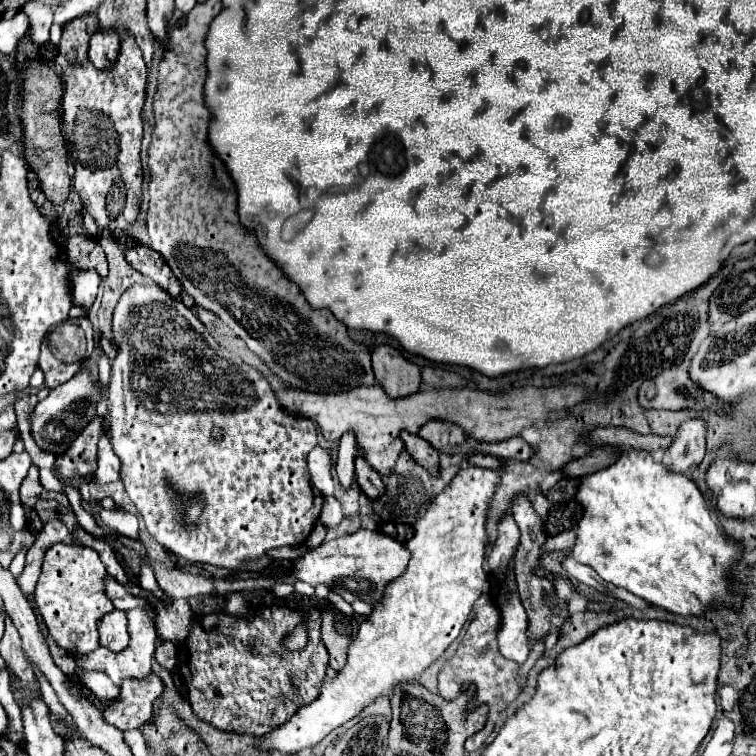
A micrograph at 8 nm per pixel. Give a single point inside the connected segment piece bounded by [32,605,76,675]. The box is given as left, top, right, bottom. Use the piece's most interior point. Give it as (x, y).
(66, 662)

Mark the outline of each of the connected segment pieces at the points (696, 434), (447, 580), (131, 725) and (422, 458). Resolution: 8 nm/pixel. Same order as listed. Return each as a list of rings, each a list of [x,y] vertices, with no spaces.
[[[692,419],[680,425],[674,443],[662,457],[662,463],[676,473],[688,473],[692,467],[700,465],[706,447],[706,427],[702,421]]]
[[[468,467],[434,499],[426,515],[416,521],[414,537],[406,543],[412,553],[408,569],[386,587],[384,599],[374,605],[368,621],[360,625],[350,645],[346,667],[338,671],[336,679],[324,681],[318,699],[300,707],[288,723],[270,731],[260,745],[262,749],[296,753],[304,747],[314,747],[330,731],[356,717],[378,695],[388,695],[396,683],[418,681],[422,671],[456,641],[476,599],[490,581],[484,571],[488,549],[486,517],[496,487],[496,471]]]
[[[156,675],[146,679],[126,679],[120,687],[120,701],[114,701],[104,709],[102,717],[106,723],[130,731],[140,729],[144,723],[152,721],[152,703],[164,691]]]
[[[402,433],[402,439],[406,443],[406,451],[414,457],[414,461],[418,465],[422,465],[430,475],[438,475],[438,471],[440,471],[438,451],[430,443],[422,441],[420,437],[412,437],[408,433]]]

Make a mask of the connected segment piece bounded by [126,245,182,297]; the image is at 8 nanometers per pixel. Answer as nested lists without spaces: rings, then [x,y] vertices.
[[[136,245],[136,247],[126,249],[126,261],[130,261],[130,265],[136,271],[150,277],[156,285],[164,287],[172,297],[176,297],[182,291],[178,279],[172,275],[166,261],[158,253],[154,253],[150,247]]]

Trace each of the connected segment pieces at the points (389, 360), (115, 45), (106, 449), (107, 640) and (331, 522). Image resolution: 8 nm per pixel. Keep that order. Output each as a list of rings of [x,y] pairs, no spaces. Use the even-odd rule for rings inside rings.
[[[382,345],[372,353],[372,367],[376,381],[386,389],[388,397],[406,397],[422,389],[422,377],[418,365],[404,359],[394,347]]]
[[[98,29],[98,33],[94,33],[90,37],[88,59],[98,69],[106,69],[118,57],[118,49],[120,49],[120,37],[118,37],[118,33],[114,29]]]
[[[102,433],[100,441],[98,441],[98,469],[94,473],[98,483],[108,483],[108,481],[118,481],[120,469],[120,459],[116,457],[116,453],[112,451],[110,439],[106,437],[106,433]]]
[[[110,611],[98,621],[98,639],[100,645],[108,647],[110,651],[122,651],[130,643],[128,621],[124,611]]]
[[[334,496],[325,497],[319,520],[327,527],[327,530],[338,526],[343,518],[341,504],[338,500]]]

